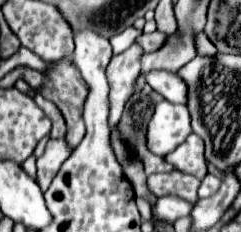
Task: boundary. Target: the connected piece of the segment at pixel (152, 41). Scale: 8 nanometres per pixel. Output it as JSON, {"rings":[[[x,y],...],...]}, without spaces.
{"rings":[[[153,32],[153,34],[141,34],[135,44],[141,44],[143,52],[155,52],[161,48],[161,44],[165,42],[165,34],[161,32]]]}

